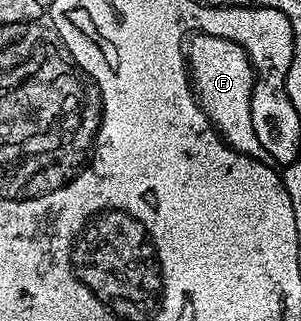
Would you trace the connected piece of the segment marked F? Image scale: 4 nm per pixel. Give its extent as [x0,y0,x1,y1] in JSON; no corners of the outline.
[185,36,267,161]

